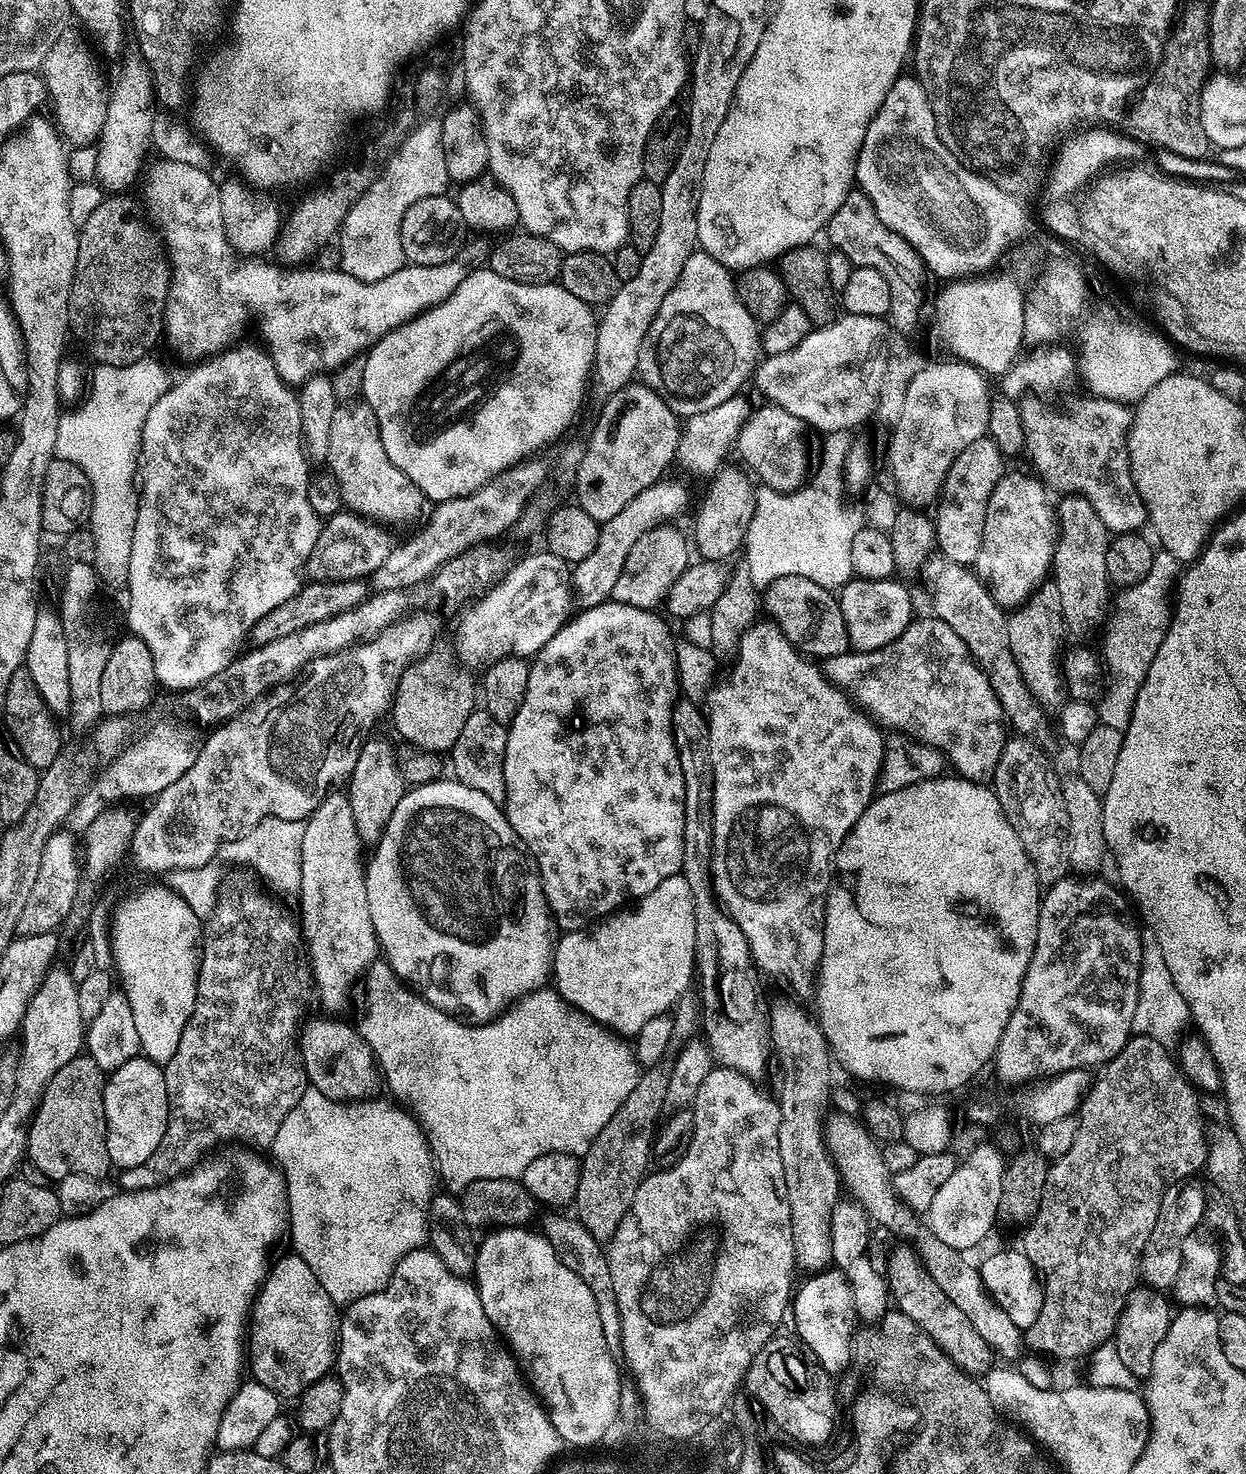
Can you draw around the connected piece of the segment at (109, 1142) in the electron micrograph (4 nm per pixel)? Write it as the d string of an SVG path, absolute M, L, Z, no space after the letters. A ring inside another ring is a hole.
M141 1054L113 1070L104 1082L106 1150L113 1165L123 1170L146 1162L166 1134L169 1115L166 1078L161 1065Z

